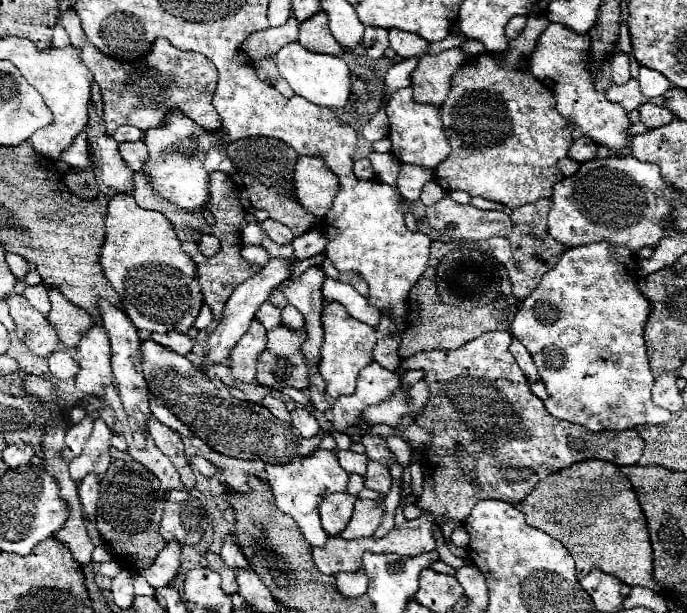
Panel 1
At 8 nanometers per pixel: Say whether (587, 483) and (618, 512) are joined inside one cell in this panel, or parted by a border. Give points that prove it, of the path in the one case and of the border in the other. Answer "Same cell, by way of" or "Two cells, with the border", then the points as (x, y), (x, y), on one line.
Same cell, by way of (606, 493)

